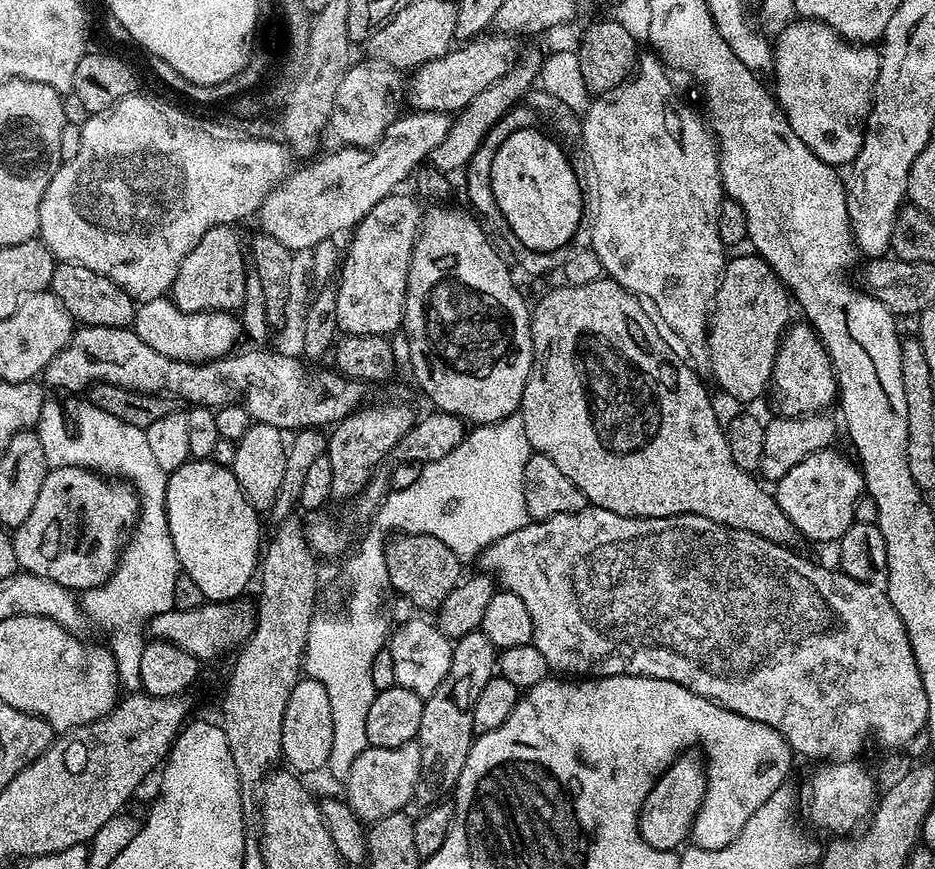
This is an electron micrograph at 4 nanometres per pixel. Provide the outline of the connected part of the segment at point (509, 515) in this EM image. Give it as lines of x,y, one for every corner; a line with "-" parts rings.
519,415
507,416
497,424
473,427
470,438
465,438
461,444
454,446
454,450
450,450
446,458
438,458
438,462
423,465
418,474
418,482
389,491
384,503
377,508
376,515
371,517
372,529
365,534
360,549
356,553
353,551
343,561
344,584
348,587
348,593
344,596
344,609
341,612
332,612
329,616
313,616
303,666
307,679
322,682
330,698
330,714
334,717
334,746
330,750
326,768
327,771
332,771
334,779
347,781
350,766
354,766
358,754
362,754
370,746
366,738
366,717
370,714
370,702
374,702
377,694
374,681
370,678
370,666
374,662
374,654
386,647
390,635
390,623
388,624
387,618
380,613
380,595
383,594
384,588
386,589
384,545
390,534
409,532
433,536
438,538
438,542
446,542
446,546
454,550
461,562
475,561
484,549
498,542
498,538
506,538
506,534
510,534
513,528
529,523
530,517
524,497
524,475
526,462
533,455
530,442
526,438
526,426
520,421

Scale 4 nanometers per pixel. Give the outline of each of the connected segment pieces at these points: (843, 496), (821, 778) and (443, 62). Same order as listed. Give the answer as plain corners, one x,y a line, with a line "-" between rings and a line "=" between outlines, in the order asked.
829,446
802,458
798,466
793,466
774,484
774,495
778,506
782,506
782,514
790,518
805,541
839,541
840,536
846,534
848,527
854,523
855,504
866,492
863,472
853,461
851,464
842,453
834,449
=
859,759
841,760
824,762
817,767
820,769
813,774
812,781
808,784
808,820
810,823
836,832
832,834
848,834
871,813
878,799
878,784
870,768
868,772
867,766
860,763
=
481,34
467,41
464,48
447,52
434,62
426,62
411,73
412,85
407,85
406,100
417,112
461,112
466,105
474,102
494,82
498,82
518,62
516,56
517,37
507,34

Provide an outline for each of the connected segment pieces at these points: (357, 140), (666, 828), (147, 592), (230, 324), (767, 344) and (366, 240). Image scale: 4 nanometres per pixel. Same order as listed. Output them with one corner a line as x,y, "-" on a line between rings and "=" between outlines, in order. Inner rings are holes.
371,58
353,63
349,67
346,78
342,78
342,86
338,86
338,98
334,98
334,110
324,129
322,137
329,149
369,148
384,137
384,132
401,115
402,84
401,73
391,68
386,62
378,62
=
696,754
680,755
656,779
650,794
646,794
646,802
640,811
641,838
658,850
670,852
679,849
692,835
692,823
704,801
707,785
705,761
=
124,426
124,442
122,434
118,432
112,438
106,434
106,464
95,466
102,466
105,477
119,478
131,484
140,498
140,515
123,545
120,560
116,563
116,573
102,586
87,589
82,596
85,617
91,623
93,620
106,628
112,635
110,647
121,689
125,693
135,694
142,689
142,650
146,643
146,625
158,614
173,608
175,580
182,573
166,518
168,473
158,466
150,445
146,443
144,429
138,426
=
170,298
140,304
136,309
134,331
146,346
154,346
158,354
166,354
175,360
188,360
191,364
229,355
237,347
236,339
242,336
241,321
231,311
183,312
=
755,254
736,256
725,263
724,275
720,277
720,285
712,299
706,353
708,352
708,364
712,367
712,376
726,395
733,396
736,400
756,400
763,392
765,395
769,391
780,340
790,324
788,300
790,304
788,289
762,257
=
400,195
382,198
356,225
348,248
346,244
336,284
341,333
387,337
403,325
406,282
412,251
420,235
422,207
415,195

